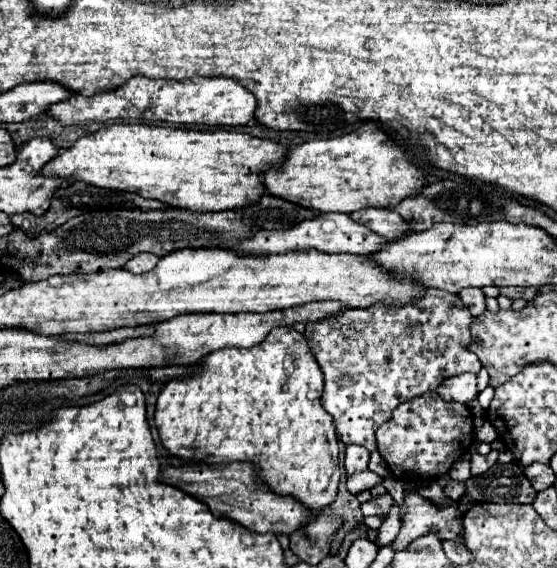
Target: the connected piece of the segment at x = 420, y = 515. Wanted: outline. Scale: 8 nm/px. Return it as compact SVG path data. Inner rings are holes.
M416 489L404 495L406 513L402 517L402 529L394 539L394 549L404 549L412 539L424 535L424 531L436 531L442 541L462 541L462 515L458 507L438 509L430 499L422 497Z

